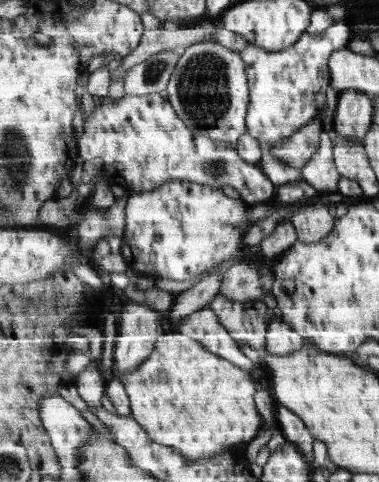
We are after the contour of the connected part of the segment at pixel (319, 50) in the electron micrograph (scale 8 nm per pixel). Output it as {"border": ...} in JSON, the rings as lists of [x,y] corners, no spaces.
{"border":[[[344,20],[335,22],[317,38],[315,34],[305,32],[293,46],[282,51],[271,52],[261,46],[247,45],[240,54],[247,62],[247,74],[250,78],[250,108],[246,118],[248,133],[257,138],[264,147],[270,147],[290,138],[311,122],[318,121],[320,113],[326,108],[327,88],[332,85],[329,58],[336,50],[346,48],[352,35],[352,25]]]}

